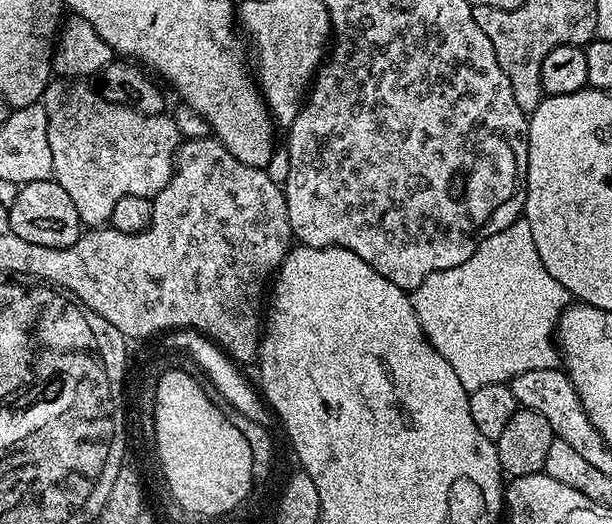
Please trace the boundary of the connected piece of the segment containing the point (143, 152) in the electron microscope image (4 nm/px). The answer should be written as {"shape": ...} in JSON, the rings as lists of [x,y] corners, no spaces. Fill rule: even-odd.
{"shape":[[[52,80],[45,88],[41,105],[45,108],[45,117],[49,120],[49,149],[53,151],[54,181],[59,182],[61,188],[65,188],[65,192],[69,192],[69,200],[73,200],[74,206],[77,207],[77,216],[84,227],[99,228],[110,223],[113,207],[117,204],[117,200],[121,200],[121,196],[145,196],[154,199],[155,194],[161,192],[161,188],[165,188],[165,184],[169,184],[169,180],[175,175],[175,155],[179,153],[181,137],[179,138],[178,124],[173,119],[167,118],[166,113],[142,114],[128,106],[113,104],[102,98],[95,89],[83,80]]]}

